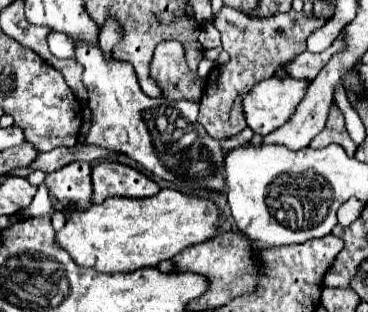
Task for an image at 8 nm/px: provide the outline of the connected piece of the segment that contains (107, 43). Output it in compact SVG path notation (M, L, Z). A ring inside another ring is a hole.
M109 18L107 20L107 26L101 30L99 34L99 48L103 52L103 56L107 60L111 60L111 50L115 46L115 42L121 38L121 30L119 30L119 24L115 22L115 18Z

